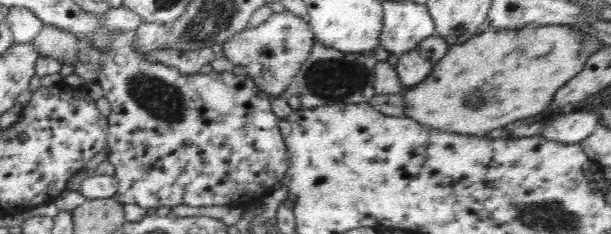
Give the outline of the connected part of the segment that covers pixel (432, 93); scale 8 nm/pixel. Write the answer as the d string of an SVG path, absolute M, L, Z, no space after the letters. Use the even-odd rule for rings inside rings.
M531 23L520 29L494 30L488 29L463 44L449 46L448 53L432 69L432 73L418 85L404 89L402 95L406 102L404 115L420 124L430 126L438 131L480 135L502 128L518 119L536 119L554 99L554 93L566 85L569 79L578 75L589 58L580 52L582 37L569 25L540 25ZM494 81L500 83L498 99L494 103L486 103L478 111L466 111L466 97L470 91L478 89L482 83Z

